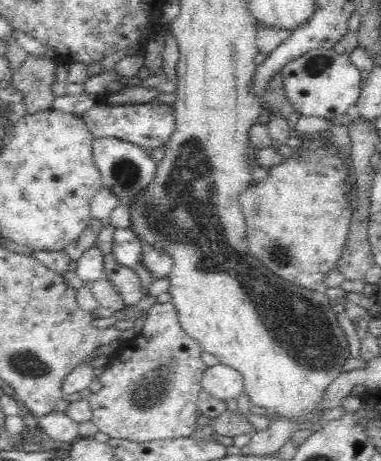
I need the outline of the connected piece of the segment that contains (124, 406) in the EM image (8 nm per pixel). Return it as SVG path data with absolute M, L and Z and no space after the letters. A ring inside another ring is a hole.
M161 299L157 304L150 301L144 325L137 336L131 340L120 341L114 351L115 358L108 362L105 371L99 376L101 390L91 392L89 388L78 392L83 400L90 403L92 422L98 432L109 436L129 440L130 442L154 442L190 437L197 429L197 421L203 415L199 412L198 398L202 392L201 379L207 365L201 360L202 346L182 329L177 309L169 300Z

